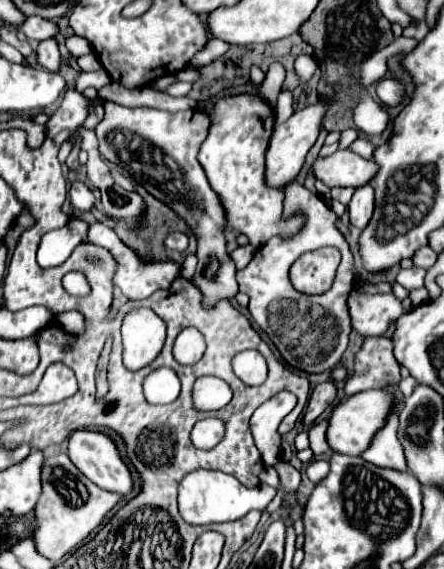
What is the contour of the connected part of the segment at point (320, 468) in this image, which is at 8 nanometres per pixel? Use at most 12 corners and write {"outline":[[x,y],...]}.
{"outline":[[311,461],[305,469],[309,481],[319,483],[329,473],[327,461]]}

